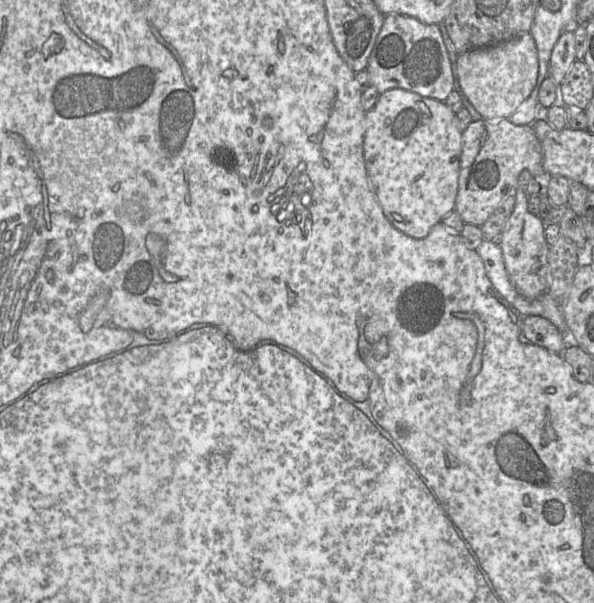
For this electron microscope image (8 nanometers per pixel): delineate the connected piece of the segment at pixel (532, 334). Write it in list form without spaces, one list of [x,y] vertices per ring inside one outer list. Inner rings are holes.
[[[538,315],[523,316],[521,333],[525,341],[552,353],[562,354],[565,337],[548,319]]]

